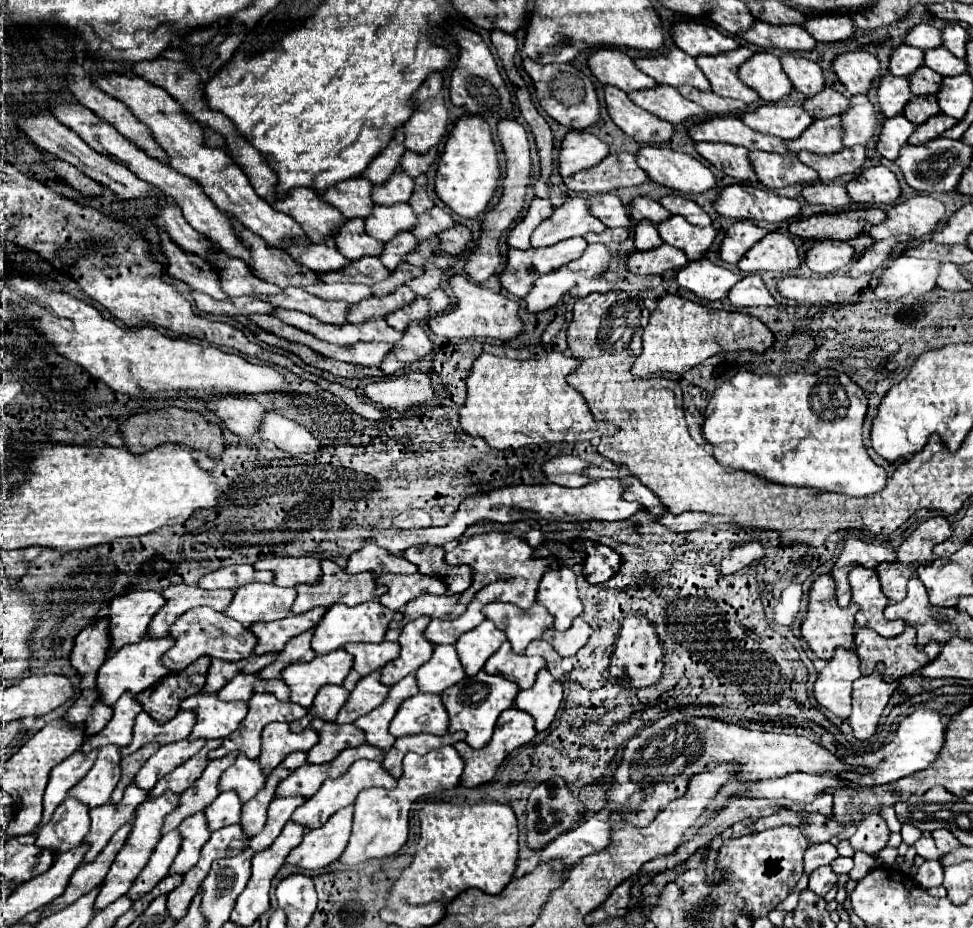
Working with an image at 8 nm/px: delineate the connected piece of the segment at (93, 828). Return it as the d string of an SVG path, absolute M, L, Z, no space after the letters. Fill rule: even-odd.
M130 785L124 793L124 799L118 805L102 805L96 809L90 809L90 833L86 835L84 843L88 845L86 859L82 865L94 861L94 857L106 847L106 843L112 839L112 835L126 823L130 823L136 807L148 799L148 791L138 789L136 785Z

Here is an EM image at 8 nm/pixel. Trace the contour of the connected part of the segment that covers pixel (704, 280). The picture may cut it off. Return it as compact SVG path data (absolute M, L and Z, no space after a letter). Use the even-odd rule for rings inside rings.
M698 259L698 263L688 263L676 273L676 281L692 291L694 295L708 301L722 301L730 287L736 285L742 275L732 273L720 265L714 265L708 259Z

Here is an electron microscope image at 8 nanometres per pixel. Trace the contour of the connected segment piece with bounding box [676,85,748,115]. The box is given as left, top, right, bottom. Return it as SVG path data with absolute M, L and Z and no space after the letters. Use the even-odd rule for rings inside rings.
M682 85L682 87L676 87L686 99L702 105L708 113L714 113L714 115L738 115L742 111L746 111L746 103L742 103L740 99L726 99L726 97L720 97L712 91L698 91L694 87L688 87L688 85Z

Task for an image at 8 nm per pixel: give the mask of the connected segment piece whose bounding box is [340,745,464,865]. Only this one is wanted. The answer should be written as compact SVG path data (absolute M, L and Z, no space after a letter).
M440 747L426 755L408 753L404 757L404 773L398 779L396 789L364 789L356 801L354 801L354 823L352 823L352 835L348 841L346 851L340 857L340 863L344 865L358 865L370 859L382 859L390 857L396 851L402 849L402 845L408 839L408 811L414 801L428 793L436 793L442 789L454 789L460 781L460 775L464 771L464 761L456 753L454 747Z

